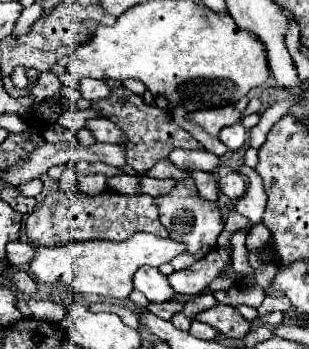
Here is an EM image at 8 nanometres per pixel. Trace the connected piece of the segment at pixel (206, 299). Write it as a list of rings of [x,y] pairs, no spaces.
[[[203,292],[203,294],[193,296],[189,302],[185,302],[185,310],[183,310],[183,314],[185,314],[189,320],[193,320],[199,312],[213,308],[215,304],[217,304],[217,300],[213,298],[213,294],[211,294],[211,292]]]

